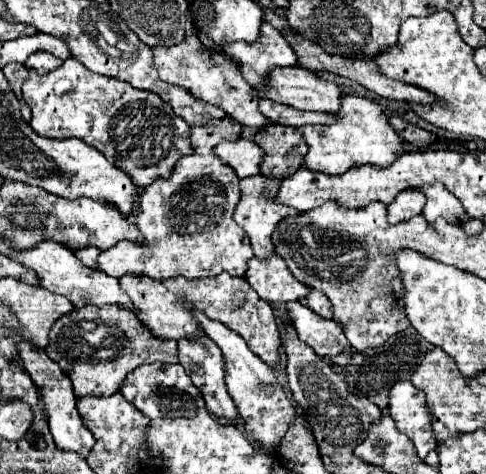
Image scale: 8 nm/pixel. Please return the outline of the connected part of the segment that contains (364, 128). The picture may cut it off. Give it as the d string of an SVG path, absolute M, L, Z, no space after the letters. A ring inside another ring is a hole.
M343 94L341 108L333 116L337 118L333 124L313 124L303 128L303 138L309 146L303 164L305 168L325 174L343 174L349 168L363 164L383 168L397 158L397 152L401 150L401 138L387 122L379 104L353 94Z

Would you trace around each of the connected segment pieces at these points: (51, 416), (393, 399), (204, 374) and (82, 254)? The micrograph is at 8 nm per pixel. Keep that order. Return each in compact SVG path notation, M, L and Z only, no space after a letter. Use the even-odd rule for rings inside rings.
M23 340L17 344L17 350L19 350L19 360L23 364L23 370L31 376L33 384L39 388L39 394L41 394L41 402L43 402L43 408L45 408L45 414L47 414L47 420L49 420L49 426L51 426L51 434L55 438L55 444L61 448L61 450L71 450L71 452L79 452L83 458L89 456L95 440L93 440L93 434L85 428L77 408L75 408L75 394L73 394L73 386L71 380L63 374L63 370L59 368L59 364L53 362L43 348L37 348L35 344Z
M403 380L391 388L387 408L399 432L403 432L413 442L417 454L425 458L427 452L437 446L425 394L409 380Z
M197 334L197 338L181 338L179 340L179 362L185 368L187 376L191 376L193 384L201 390L205 404L209 408L209 412L227 418L229 422L237 422L237 412L235 412L235 404L225 388L225 372L223 372L223 360L221 360L221 350L215 346L213 340L209 340L205 334Z
M85 246L85 248L75 248L73 250L73 254L77 256L77 260L81 262L81 264L85 264L85 266L95 266L95 260L97 260L97 256L99 256L99 248L95 248L95 246Z

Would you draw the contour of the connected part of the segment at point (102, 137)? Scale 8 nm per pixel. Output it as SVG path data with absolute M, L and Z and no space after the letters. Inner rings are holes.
M69 58L59 68L55 68L49 74L35 74L29 70L29 78L23 82L23 98L31 106L31 128L47 138L79 138L85 144L97 148L111 164L121 168L125 174L131 176L131 180L145 188L151 182L159 178L169 178L175 164L187 156L193 154L191 146L191 126L173 114L171 106L163 102L157 94L151 94L147 90L137 90L131 84L119 82L115 78L99 76L91 70L87 70L79 60Z

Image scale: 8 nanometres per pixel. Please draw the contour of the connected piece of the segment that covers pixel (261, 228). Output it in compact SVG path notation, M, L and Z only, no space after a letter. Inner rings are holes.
M263 174L255 176L255 178L243 178L241 184L239 184L239 190L241 190L241 202L235 210L235 216L233 220L247 232L247 236L251 238L251 246L253 246L253 252L259 260L265 260L267 256L273 256L275 254L275 246L273 246L273 230L277 228L279 220L287 218L287 216L299 216L301 212L295 210L295 208L287 208L283 204L277 204L275 202L275 196L279 192L279 186L281 186L281 180L283 178L267 178Z

